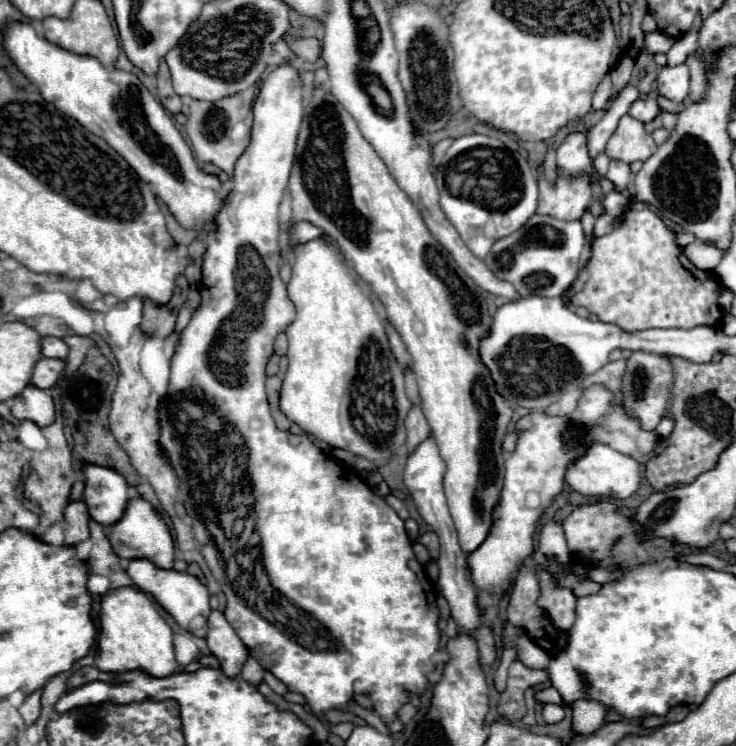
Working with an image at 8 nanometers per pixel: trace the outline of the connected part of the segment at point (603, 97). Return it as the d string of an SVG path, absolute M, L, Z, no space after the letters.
M606 75L606 77L600 81L600 85L598 85L596 93L594 93L594 99L592 99L592 111L604 109L606 103L608 103L608 99L610 99L610 95L612 95L612 81L610 81L610 75Z

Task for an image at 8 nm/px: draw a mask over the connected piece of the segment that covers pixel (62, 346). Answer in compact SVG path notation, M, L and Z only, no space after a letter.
M44 337L42 355L54 357L54 359L66 359L68 357L68 345L58 337Z

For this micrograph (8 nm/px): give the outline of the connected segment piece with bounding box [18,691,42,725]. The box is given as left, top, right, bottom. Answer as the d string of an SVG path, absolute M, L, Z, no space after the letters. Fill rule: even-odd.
M34 691L32 695L28 695L28 699L22 703L22 707L18 709L20 711L20 715L24 717L24 721L30 725L30 723L34 723L36 719L38 719L38 715L40 715L40 693L42 691Z

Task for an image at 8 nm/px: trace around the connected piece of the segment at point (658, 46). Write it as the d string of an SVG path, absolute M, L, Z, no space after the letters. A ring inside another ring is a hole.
M659 31L646 33L642 51L647 51L653 54L665 54L669 51L670 47L672 47L675 42L676 40L668 39Z

